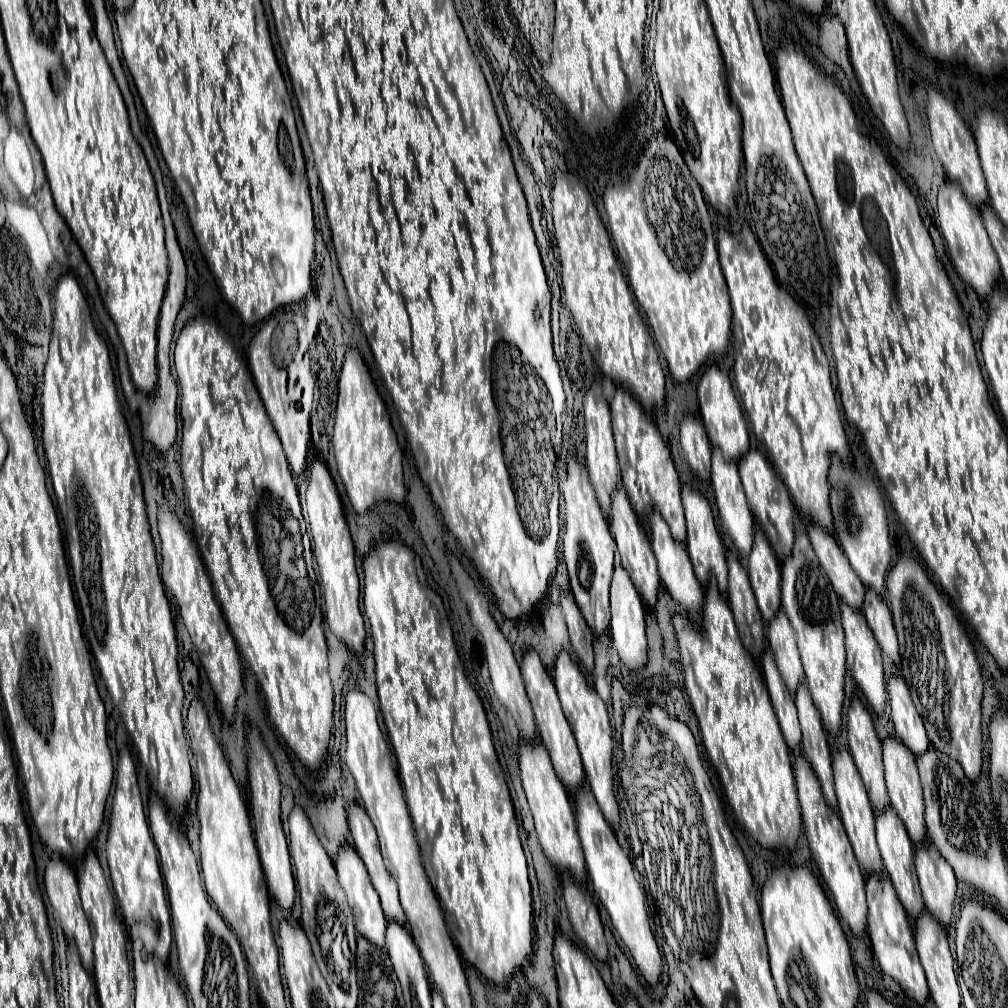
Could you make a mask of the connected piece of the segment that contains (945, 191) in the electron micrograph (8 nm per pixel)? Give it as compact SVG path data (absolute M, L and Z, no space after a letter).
M947 181L939 189L935 219L959 277L965 283L969 283L979 297L985 297L991 285L995 283L995 279L999 277L1001 267L999 267L999 259L995 259L995 251L991 251L991 241L987 239L987 231L983 231L983 219L979 215L979 209L973 203L967 203L967 197L963 195L963 189L957 183Z

